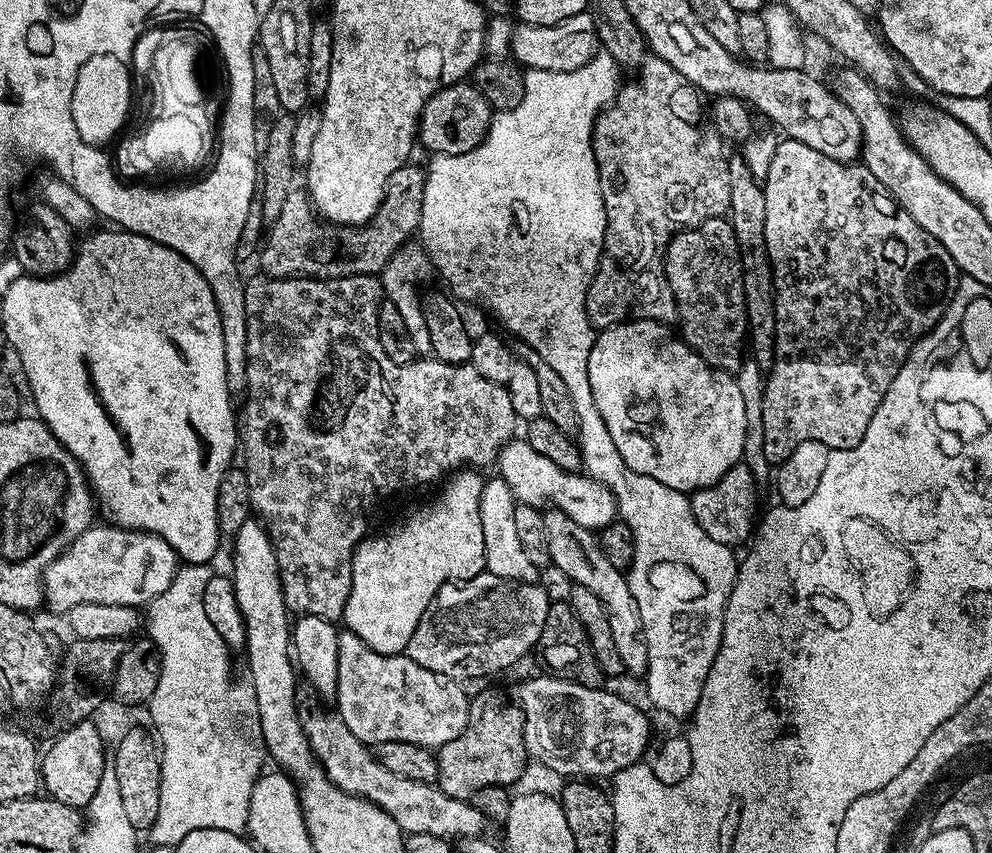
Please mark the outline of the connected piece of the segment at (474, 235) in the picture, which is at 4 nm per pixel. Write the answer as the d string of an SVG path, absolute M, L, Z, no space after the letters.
M603 50L597 51L590 58L586 66L569 72L551 72L550 70L527 69L524 72L524 97L514 110L509 112L496 112L492 118L492 125L488 131L488 137L483 144L466 154L454 154L442 156L439 154L431 157L432 161L426 164L426 190L422 194L422 218L418 229L419 243L424 245L424 253L432 260L432 267L445 280L447 291L457 301L473 300L476 304L485 304L510 331L517 337L517 341L528 344L559 374L562 382L566 382L570 390L574 410L578 410L578 443L580 453L584 459L583 471L593 476L598 482L602 482L614 494L616 499L616 511L619 519L627 522L634 534L634 558L632 564L626 569L630 594L634 594L634 602L638 602L638 611L642 613L642 626L646 638L646 650L648 651L648 700L660 712L668 716L691 717L692 711L698 706L698 698L702 698L702 686L706 682L706 674L710 674L710 666L714 666L714 658L720 649L722 642L722 630L724 629L724 608L728 605L728 599L732 593L732 587L736 581L738 567L737 557L732 557L733 549L722 542L714 542L698 526L698 522L692 513L692 501L687 495L678 490L670 490L670 486L662 486L654 478L646 474L638 474L626 466L622 454L618 454L618 446L614 446L614 438L610 438L610 430L606 430L606 422L602 422L602 414L598 414L598 406L594 402L594 394L590 390L590 378L588 377L588 363L590 362L590 350L594 339L592 323L588 321L586 314L586 294L590 282L596 273L596 267L600 265L600 251L604 249L604 235L606 234L606 206L601 201L601 191L598 184L598 162L594 158L592 149L592 131L596 125L596 118L612 103L616 93L622 87L622 69L610 58L610 54Z

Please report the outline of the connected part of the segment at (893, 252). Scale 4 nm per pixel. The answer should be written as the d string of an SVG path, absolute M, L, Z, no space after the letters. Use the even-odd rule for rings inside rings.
M787 138L781 139L774 150L774 158L770 158L770 170L762 181L766 198L766 250L772 263L772 281L774 282L774 306L776 307L776 359L767 369L764 381L764 397L762 398L762 442L766 450L769 465L778 466L802 442L822 442L830 450L833 448L853 448L862 442L866 434L866 426L870 426L870 418L882 406L882 398L886 398L886 390L890 390L890 382L902 370L908 361L908 354L916 341L927 336L939 324L944 311L956 299L956 289L962 283L962 273L956 267L954 258L946 254L946 246L938 242L870 174L863 162L843 164L834 158L826 158L819 150L806 146L806 142L798 142Z

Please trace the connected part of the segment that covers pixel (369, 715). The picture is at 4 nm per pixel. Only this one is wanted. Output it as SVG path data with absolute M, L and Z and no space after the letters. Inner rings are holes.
M347 630L341 631L337 640L338 680L334 708L342 718L346 730L350 730L350 734L354 734L354 738L358 738L363 744L369 746L375 746L382 742L414 742L414 746L422 746L423 748L438 750L446 742L454 742L454 738L458 738L458 734L462 734L462 730L466 730L470 696L469 693L464 693L465 685L461 683L461 681L451 680L442 674L434 674L434 670L426 670L426 666L418 666L418 662L414 662L407 654L401 654L399 656L383 656L382 654L378 654L374 650L370 650L370 646L366 646L366 642L362 642L362 638L358 638L358 634L354 634Z

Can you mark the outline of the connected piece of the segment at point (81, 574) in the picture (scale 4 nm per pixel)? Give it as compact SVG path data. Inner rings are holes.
M107 522L101 525L85 530L44 572L43 603L54 611L66 614L82 602L106 602L139 609L151 604L175 578L178 557L161 536Z

